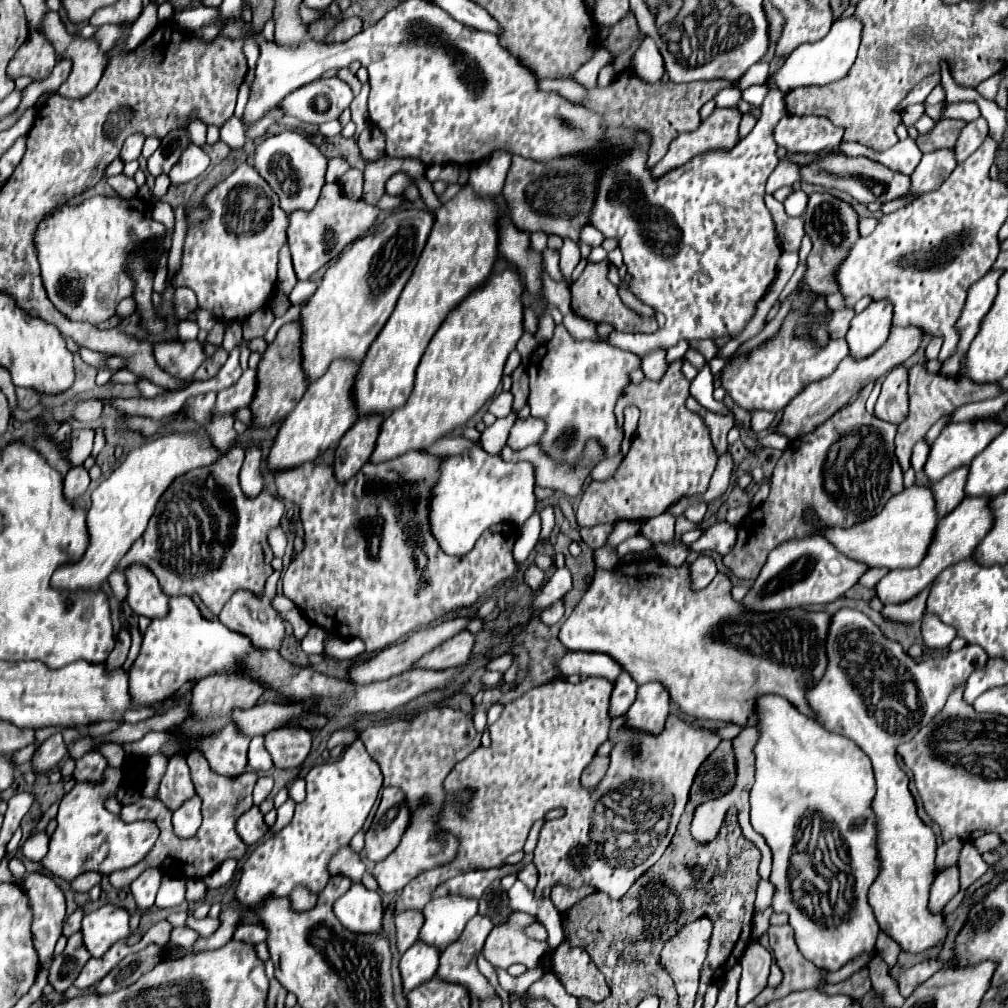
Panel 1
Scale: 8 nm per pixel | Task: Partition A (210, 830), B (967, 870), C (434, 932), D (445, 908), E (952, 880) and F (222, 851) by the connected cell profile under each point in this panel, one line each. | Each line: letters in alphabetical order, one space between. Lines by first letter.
A F
B
C D
E

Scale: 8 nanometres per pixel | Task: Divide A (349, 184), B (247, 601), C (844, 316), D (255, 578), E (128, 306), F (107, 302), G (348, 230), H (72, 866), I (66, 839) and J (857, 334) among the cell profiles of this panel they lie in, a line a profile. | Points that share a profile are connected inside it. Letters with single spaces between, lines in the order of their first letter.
A
B
C
D
E
F
G
H I
J

